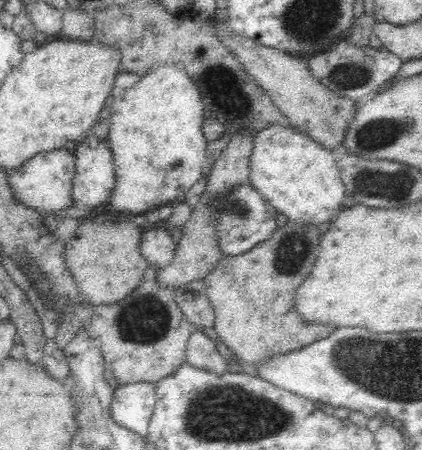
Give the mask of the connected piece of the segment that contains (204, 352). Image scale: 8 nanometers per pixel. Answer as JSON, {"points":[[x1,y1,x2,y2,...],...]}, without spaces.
{"points":[[194,327,186,348,185,363,193,368,224,376,229,366,206,334]]}

